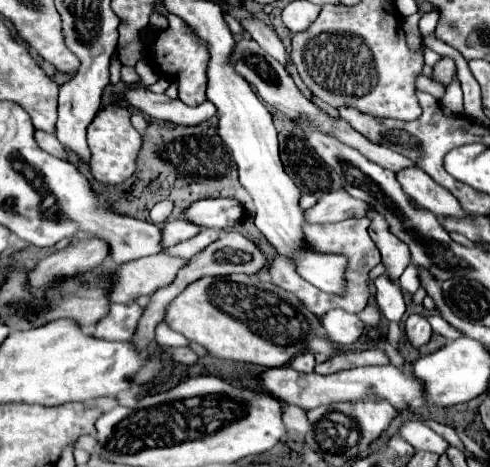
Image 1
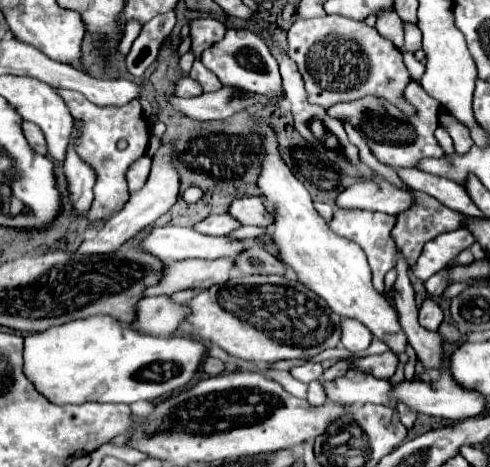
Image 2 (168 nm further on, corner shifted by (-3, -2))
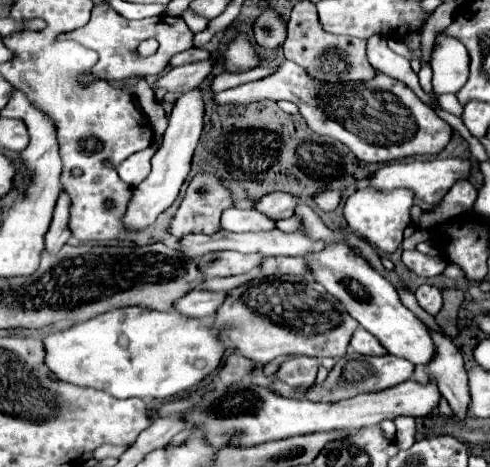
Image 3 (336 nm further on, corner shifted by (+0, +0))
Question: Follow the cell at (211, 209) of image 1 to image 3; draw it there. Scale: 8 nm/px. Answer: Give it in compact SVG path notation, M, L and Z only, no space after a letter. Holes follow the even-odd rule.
M271 192L255 202L255 210L265 212L265 216L271 220L291 218L293 208L295 208L295 198L293 194L285 194L285 192Z

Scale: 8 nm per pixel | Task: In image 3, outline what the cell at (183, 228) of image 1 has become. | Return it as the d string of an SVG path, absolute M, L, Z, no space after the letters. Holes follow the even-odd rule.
M253 204L253 208L229 208L221 216L221 228L223 230L229 230L229 232L259 232L259 230L273 230L275 228L275 222L273 220L269 220L267 216L263 216L257 210L250 209L255 209L255 204Z

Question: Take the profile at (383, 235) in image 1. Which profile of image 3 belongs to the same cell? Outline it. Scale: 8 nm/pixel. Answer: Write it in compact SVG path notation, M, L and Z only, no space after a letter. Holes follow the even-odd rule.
M435 330L429 332L435 344L435 356L427 364L427 374L437 384L439 392L447 398L453 412L465 418L469 388L467 388L467 370L463 368L463 358L455 348L455 344L451 342L451 338Z

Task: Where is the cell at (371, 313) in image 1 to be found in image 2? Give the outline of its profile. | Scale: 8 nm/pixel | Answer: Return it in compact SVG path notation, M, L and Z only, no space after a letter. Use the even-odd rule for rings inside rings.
M260 124L256 132L264 138L266 148L262 174L258 178L258 192L262 198L266 198L270 214L274 214L276 222L272 224L272 236L282 262L294 268L300 282L324 298L326 304L336 310L336 314L342 318L358 318L374 338L382 340L394 354L402 354L408 346L408 338L402 332L394 306L372 286L372 274L364 250L356 242L334 234L326 220L314 210L310 192L282 162L276 150L274 132L264 124Z

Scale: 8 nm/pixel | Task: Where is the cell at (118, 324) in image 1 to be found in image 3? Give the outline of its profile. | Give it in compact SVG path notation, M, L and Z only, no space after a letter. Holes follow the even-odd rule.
M191 290L183 300L175 302L175 312L191 318L207 318L217 312L221 302L225 300L225 292L207 292L207 290Z

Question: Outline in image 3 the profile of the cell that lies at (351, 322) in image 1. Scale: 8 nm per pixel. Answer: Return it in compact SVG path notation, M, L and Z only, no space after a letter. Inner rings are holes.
M357 328L353 332L353 336L351 336L351 348L355 352L359 352L359 354L365 354L365 356L369 356L369 354L371 356L385 354L385 348L379 344L379 340L373 334L369 334L367 330L363 330L363 328Z

